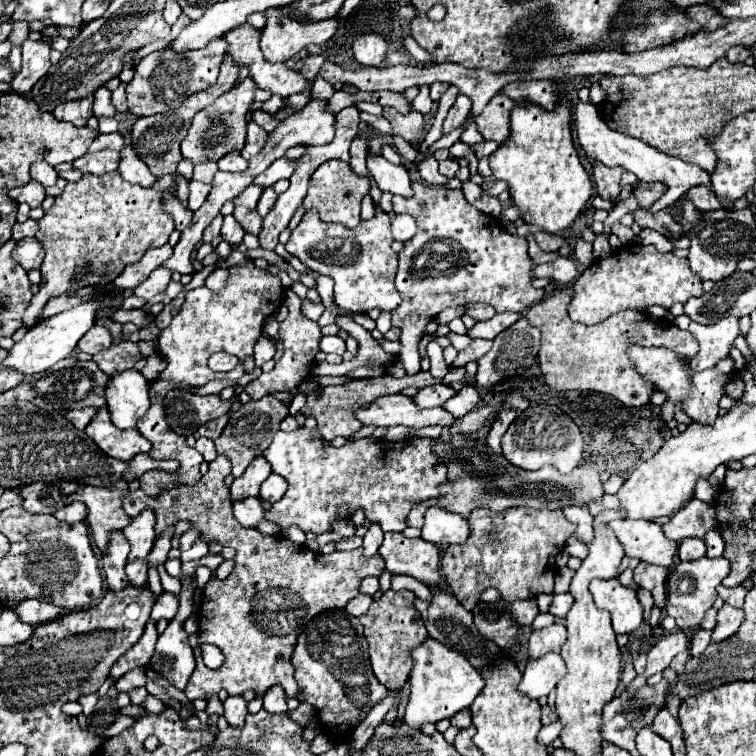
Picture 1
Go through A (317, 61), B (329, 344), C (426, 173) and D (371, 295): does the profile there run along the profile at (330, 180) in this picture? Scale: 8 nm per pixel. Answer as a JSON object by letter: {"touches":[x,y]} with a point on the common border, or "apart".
{"A":"apart","B":"apart","C":"apart","D":{"touches":[332,222]}}

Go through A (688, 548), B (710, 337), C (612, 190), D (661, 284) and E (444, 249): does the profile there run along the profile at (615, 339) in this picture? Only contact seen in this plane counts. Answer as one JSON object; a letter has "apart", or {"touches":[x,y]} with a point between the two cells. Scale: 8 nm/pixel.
{"A":"apart","B":{"touches":[692,335]},"C":"apart","D":{"touches":[600,320]},"E":{"touches":[532,305]}}

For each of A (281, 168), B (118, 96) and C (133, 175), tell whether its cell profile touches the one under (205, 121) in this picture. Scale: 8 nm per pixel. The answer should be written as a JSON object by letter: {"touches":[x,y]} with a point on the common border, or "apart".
{"A":"apart","B":"apart","C":"apart"}

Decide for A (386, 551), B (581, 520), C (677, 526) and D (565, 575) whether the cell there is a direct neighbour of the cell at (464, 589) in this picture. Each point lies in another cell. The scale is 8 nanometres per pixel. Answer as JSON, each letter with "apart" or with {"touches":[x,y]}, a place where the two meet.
{"A":{"touches":[440,569]},"B":{"touches":[569,521]},"C":"apart","D":{"touches":[554,581]}}

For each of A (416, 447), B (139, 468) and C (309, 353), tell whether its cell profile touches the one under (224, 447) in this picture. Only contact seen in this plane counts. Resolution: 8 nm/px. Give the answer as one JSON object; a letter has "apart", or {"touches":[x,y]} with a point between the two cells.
{"A":{"touches":[270,442]},"B":"apart","C":{"touches":[262,396]}}

